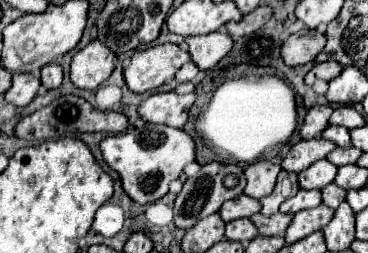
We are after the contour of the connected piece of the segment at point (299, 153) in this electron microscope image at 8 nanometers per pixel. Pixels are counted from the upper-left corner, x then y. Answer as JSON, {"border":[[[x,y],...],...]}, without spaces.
{"border":[[[324,138],[300,140],[296,146],[292,146],[288,156],[284,158],[282,168],[288,172],[302,172],[316,160],[326,158],[334,148],[336,148],[336,144],[332,144],[330,140],[324,140]]]}

